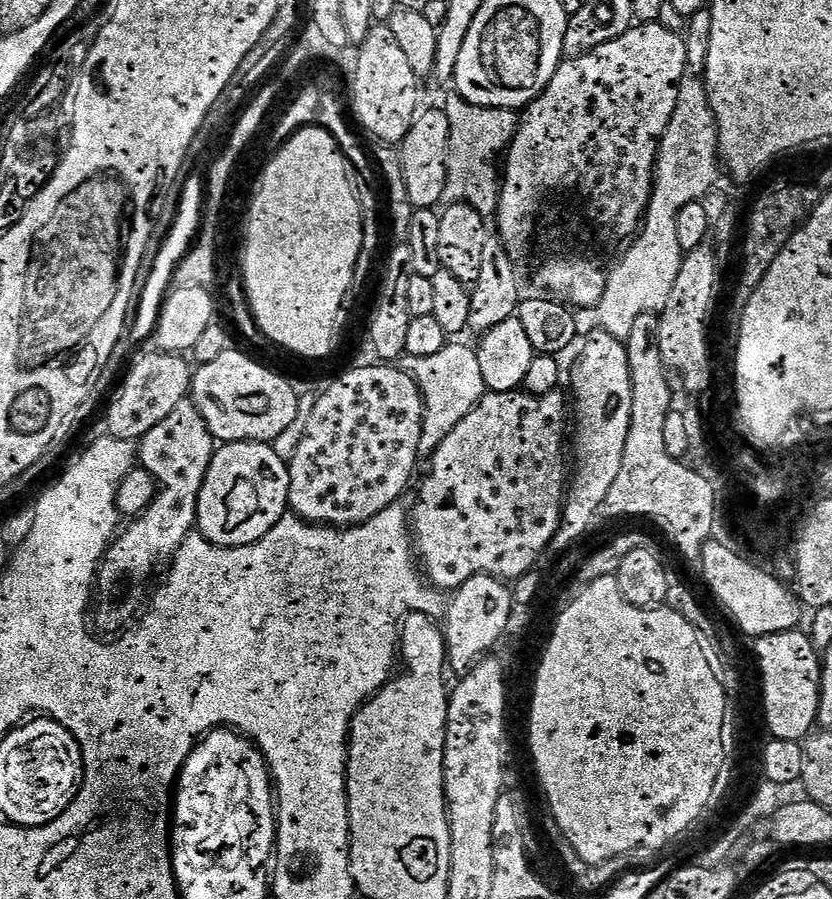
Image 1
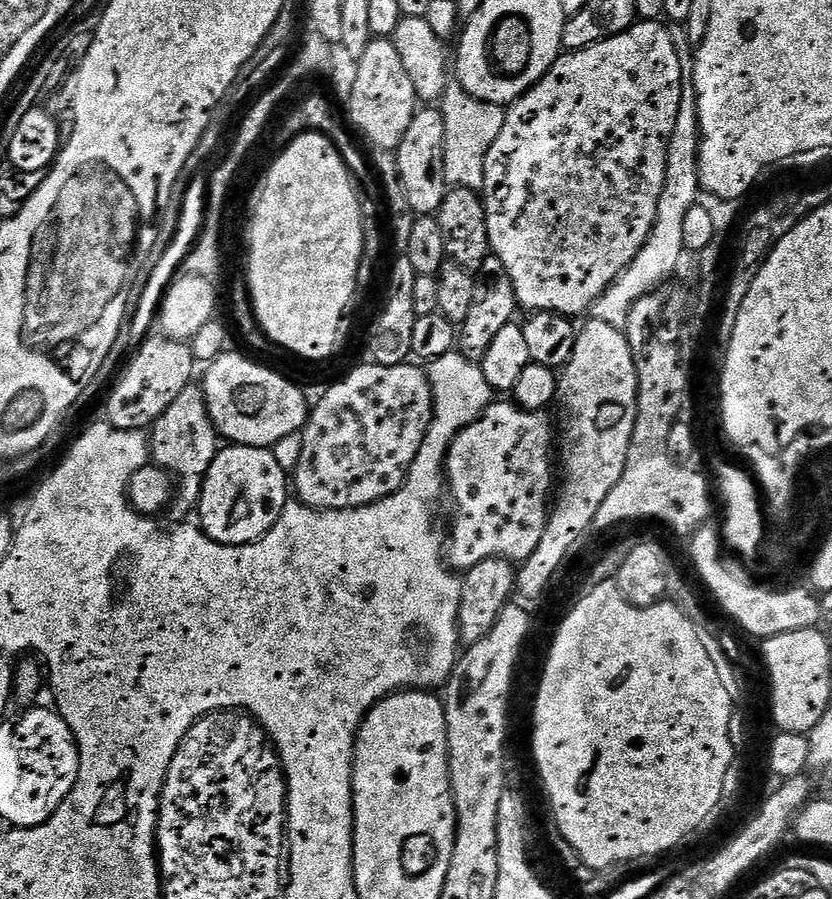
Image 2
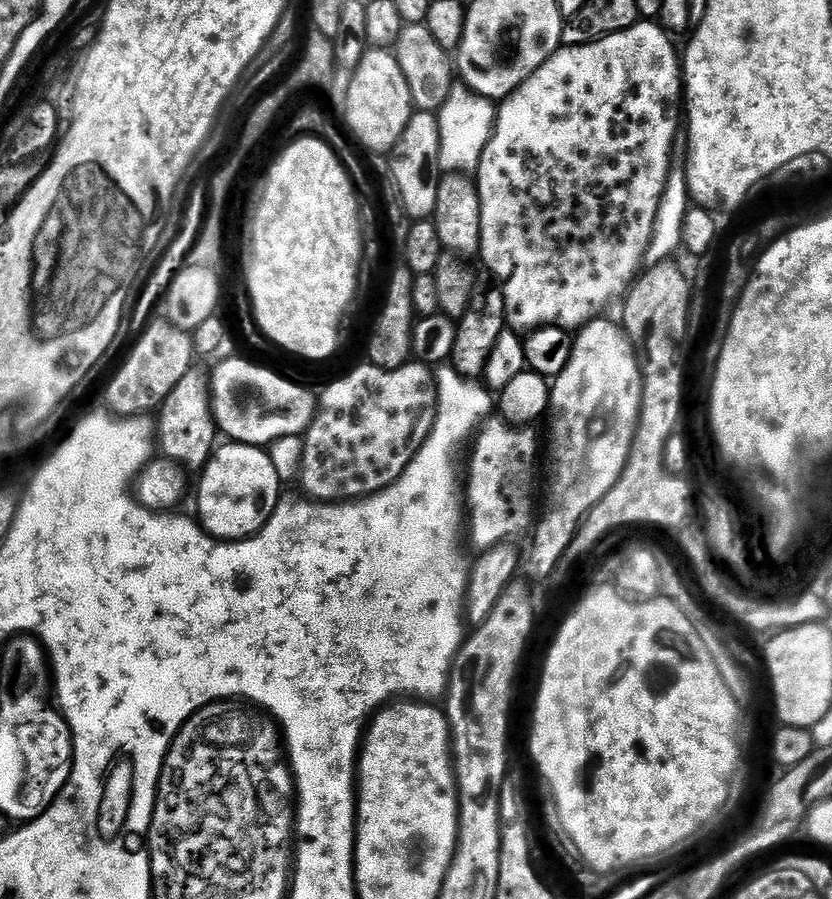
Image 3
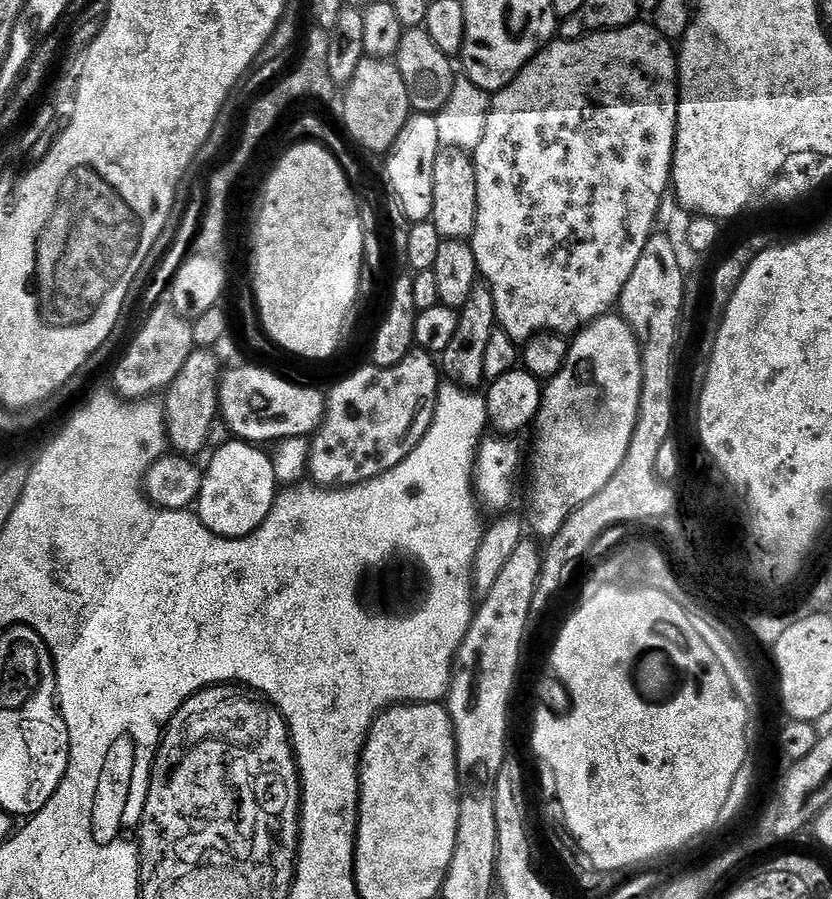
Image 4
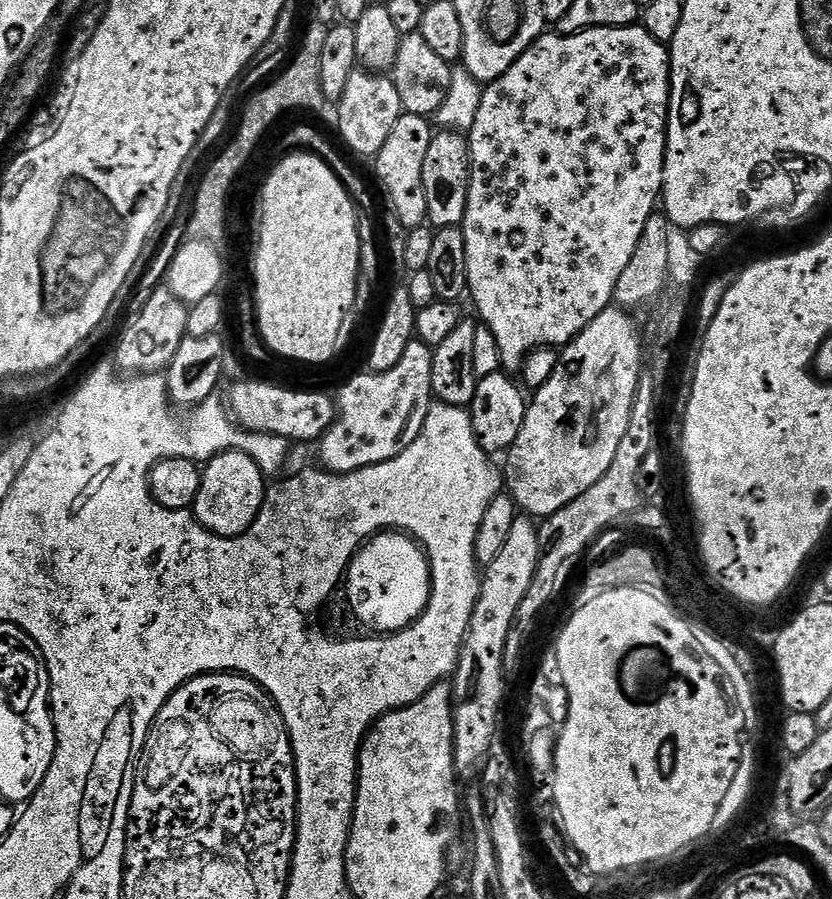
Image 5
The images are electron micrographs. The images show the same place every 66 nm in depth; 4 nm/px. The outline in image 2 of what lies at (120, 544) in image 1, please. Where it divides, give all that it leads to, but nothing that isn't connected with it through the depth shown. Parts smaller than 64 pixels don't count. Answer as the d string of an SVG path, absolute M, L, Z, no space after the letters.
M200 386L182 389L150 426L150 460L159 468L166 469L178 481L174 492L174 509L180 518L187 517L184 515L199 505L204 475L218 451L216 440L218 433L204 401L204 389Z

